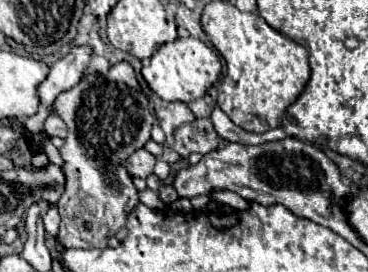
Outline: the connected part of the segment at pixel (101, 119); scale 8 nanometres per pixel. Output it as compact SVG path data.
M117 62L111 64L105 74L85 74L77 86L61 92L53 102L51 114L59 116L69 130L59 150L63 158L61 170L65 174L65 194L61 202L69 200L69 192L83 192L101 200L115 234L125 224L127 214L139 204L139 192L119 154L129 158L133 150L143 148L151 138L155 118L149 96L141 90L131 64Z

